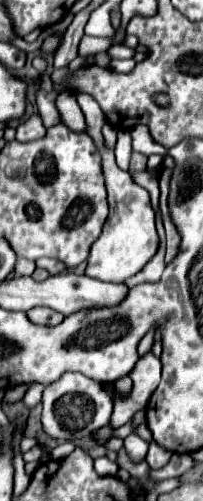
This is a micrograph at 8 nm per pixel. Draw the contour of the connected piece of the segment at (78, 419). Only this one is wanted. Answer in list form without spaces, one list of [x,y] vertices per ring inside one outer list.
[[[64,373],[58,381],[44,387],[44,395],[42,395],[44,431],[54,439],[82,443],[84,439],[90,439],[92,431],[96,431],[108,423],[116,397],[126,399],[128,395],[122,395],[116,389],[112,393],[104,385],[100,385],[94,379],[84,377],[82,373]]]

